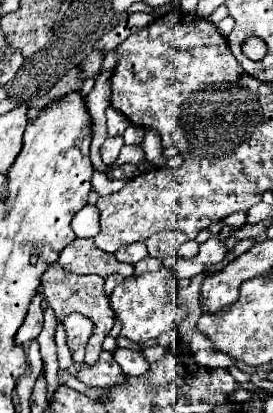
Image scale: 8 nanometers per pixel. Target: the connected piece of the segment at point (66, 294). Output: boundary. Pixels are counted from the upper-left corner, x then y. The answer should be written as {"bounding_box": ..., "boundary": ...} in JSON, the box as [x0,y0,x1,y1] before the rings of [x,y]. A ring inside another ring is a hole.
{"bounding_box":[42,263,114,363],"boundary":[[[52,263],[46,273],[42,275],[42,287],[44,287],[44,297],[48,301],[48,307],[54,309],[58,319],[64,319],[70,313],[82,313],[94,321],[94,331],[86,347],[86,357],[84,363],[96,363],[100,351],[102,351],[102,341],[110,333],[112,323],[114,323],[114,311],[110,307],[110,299],[104,293],[104,279],[100,275],[66,275],[58,263]]]}

